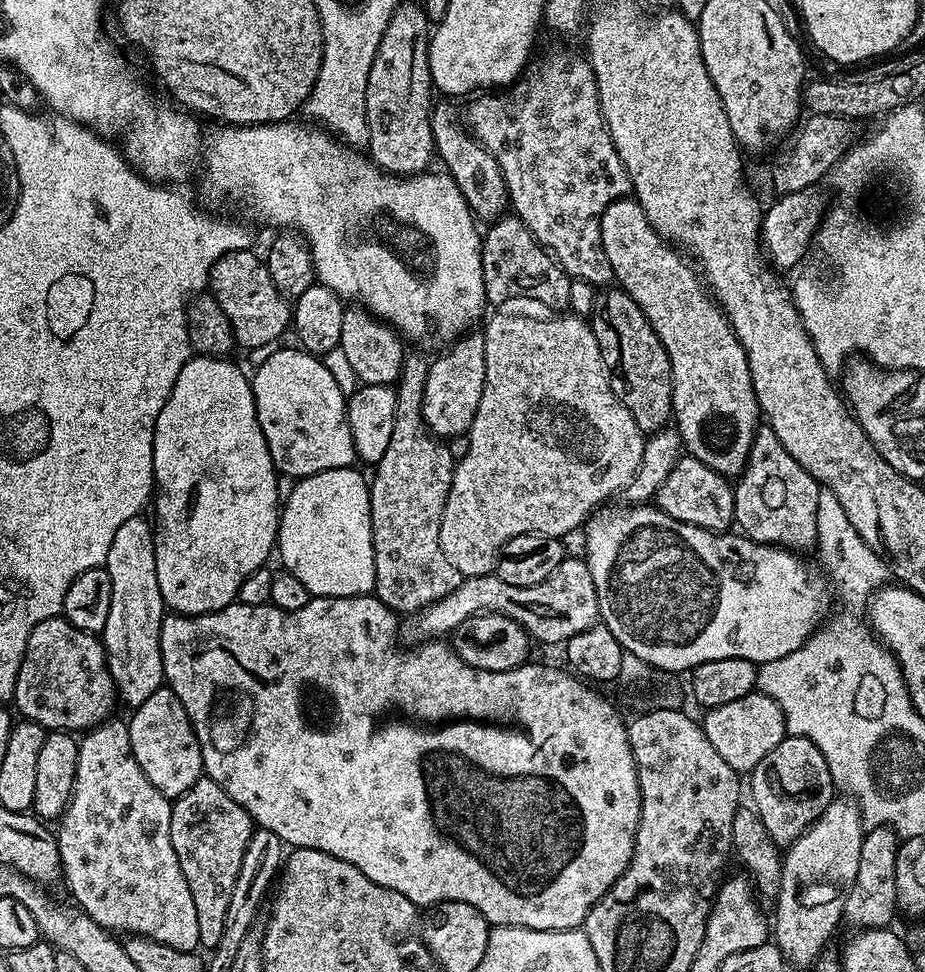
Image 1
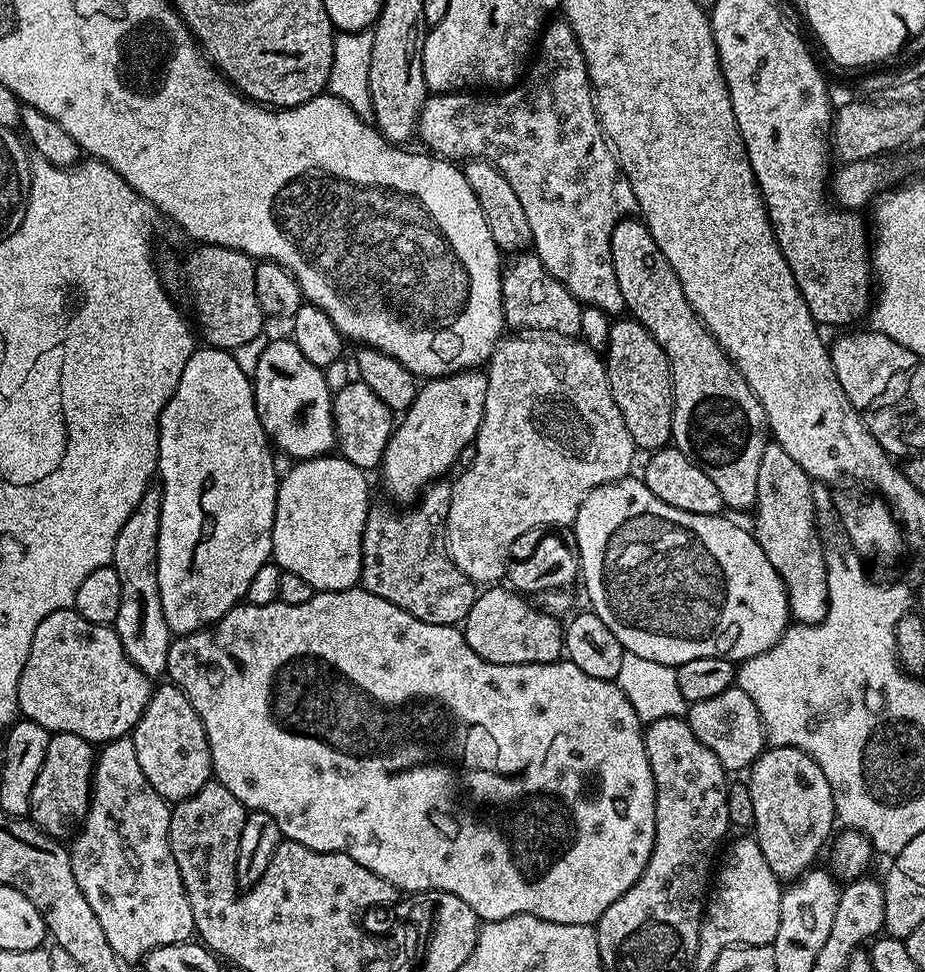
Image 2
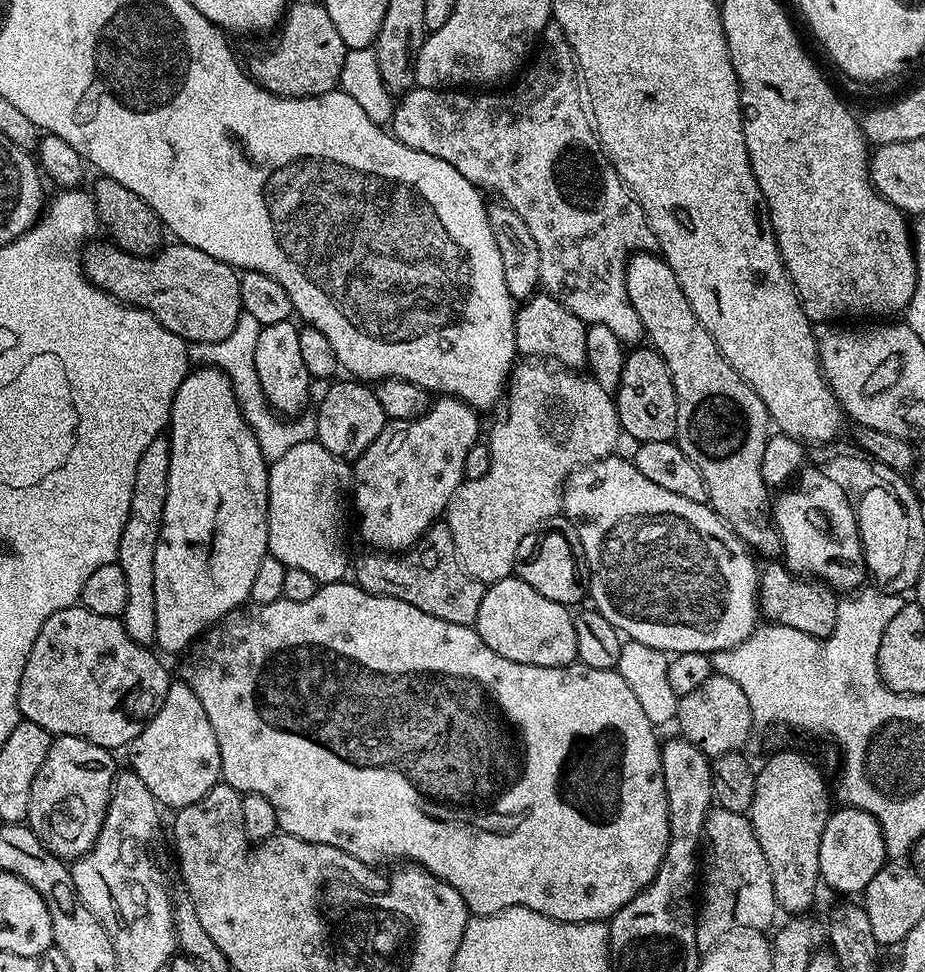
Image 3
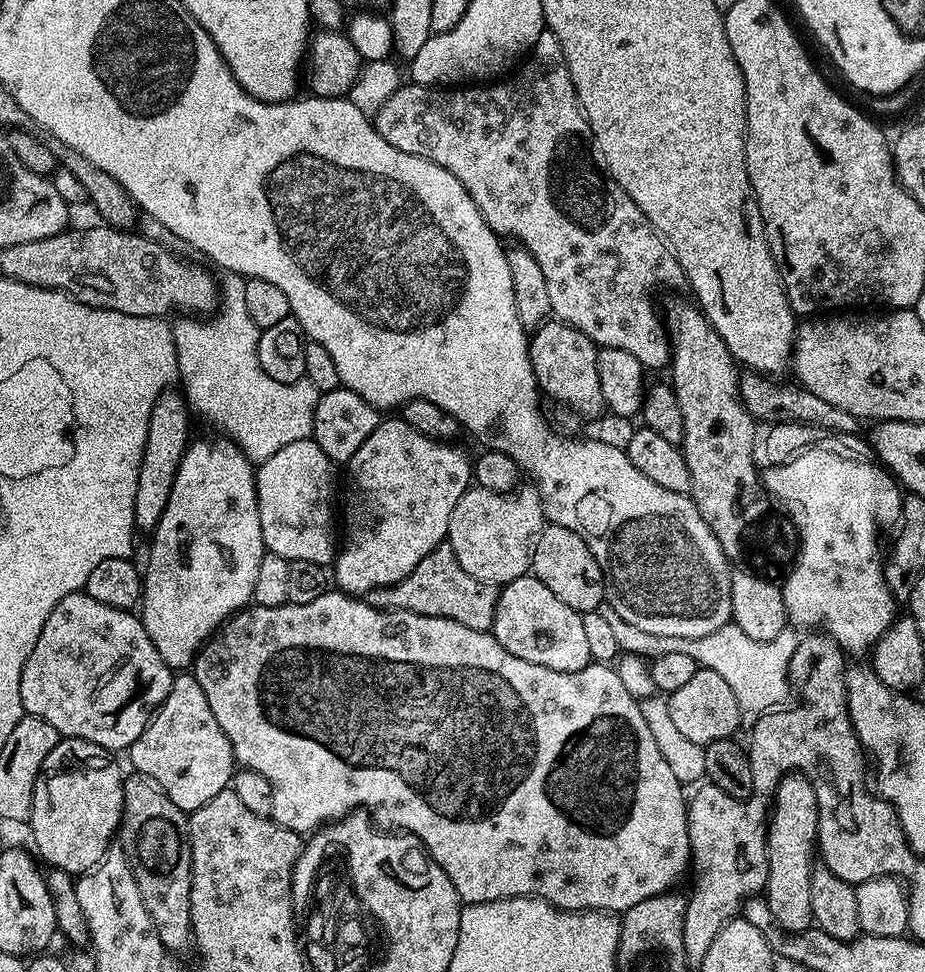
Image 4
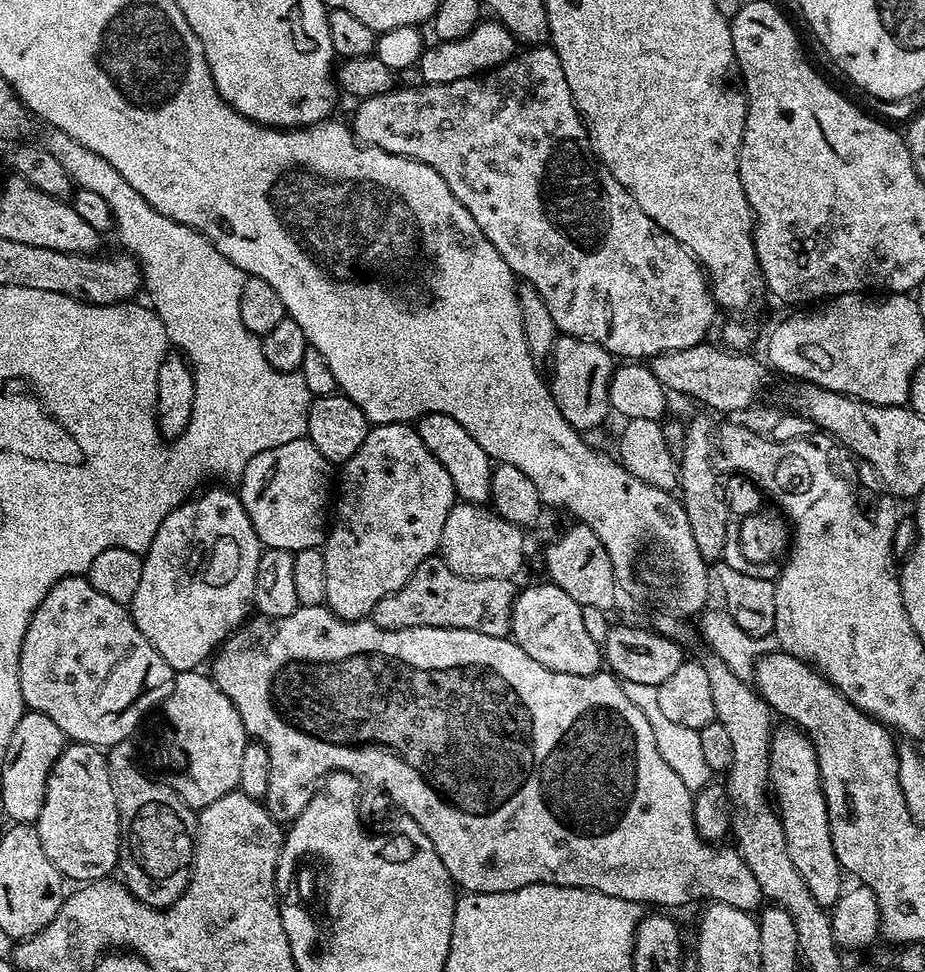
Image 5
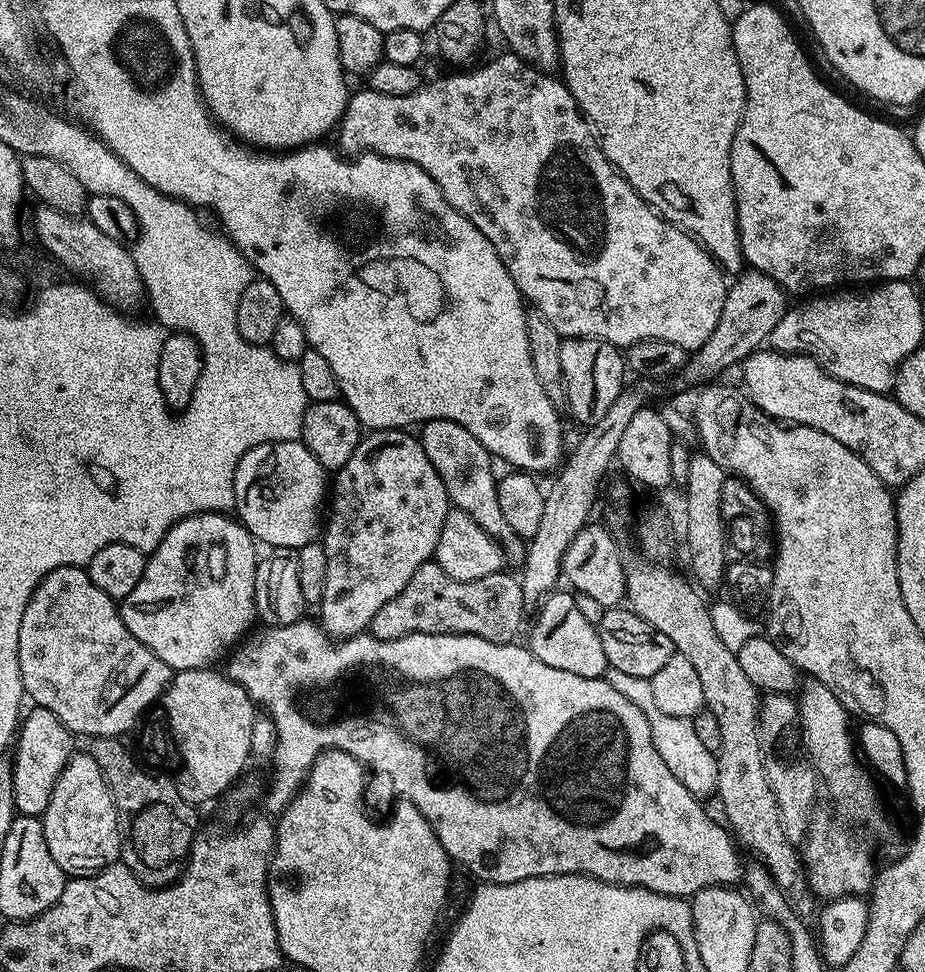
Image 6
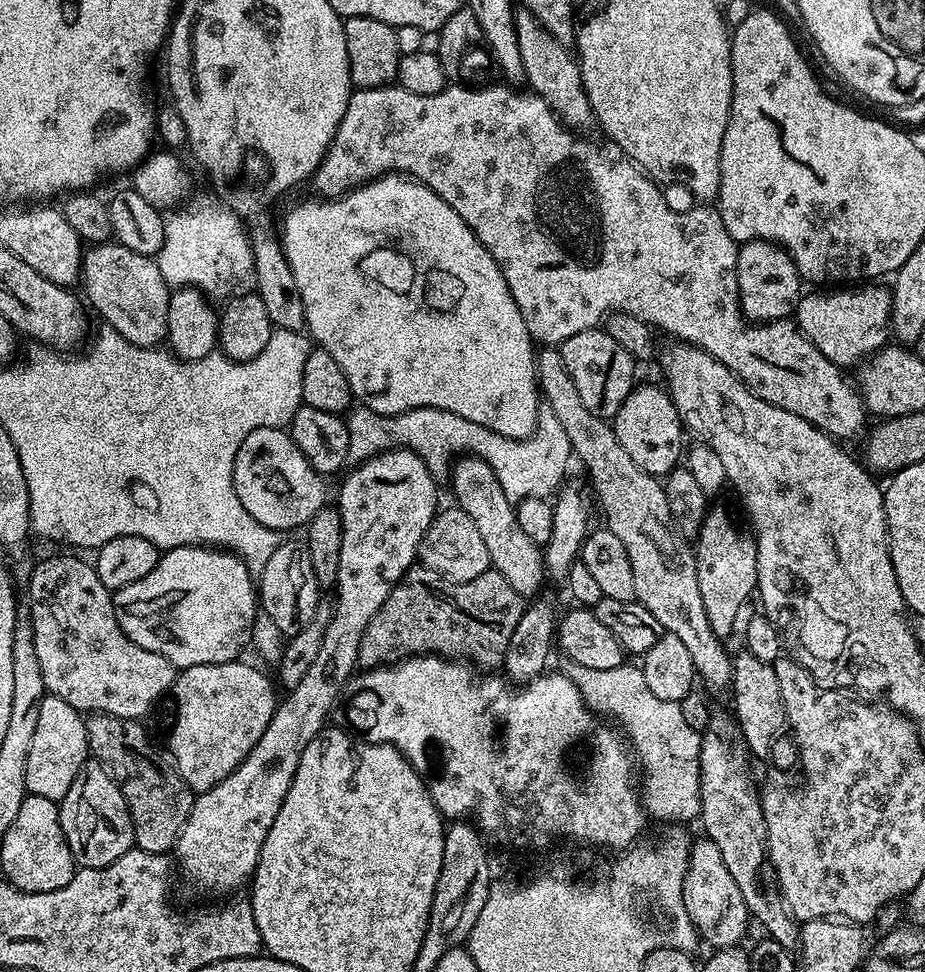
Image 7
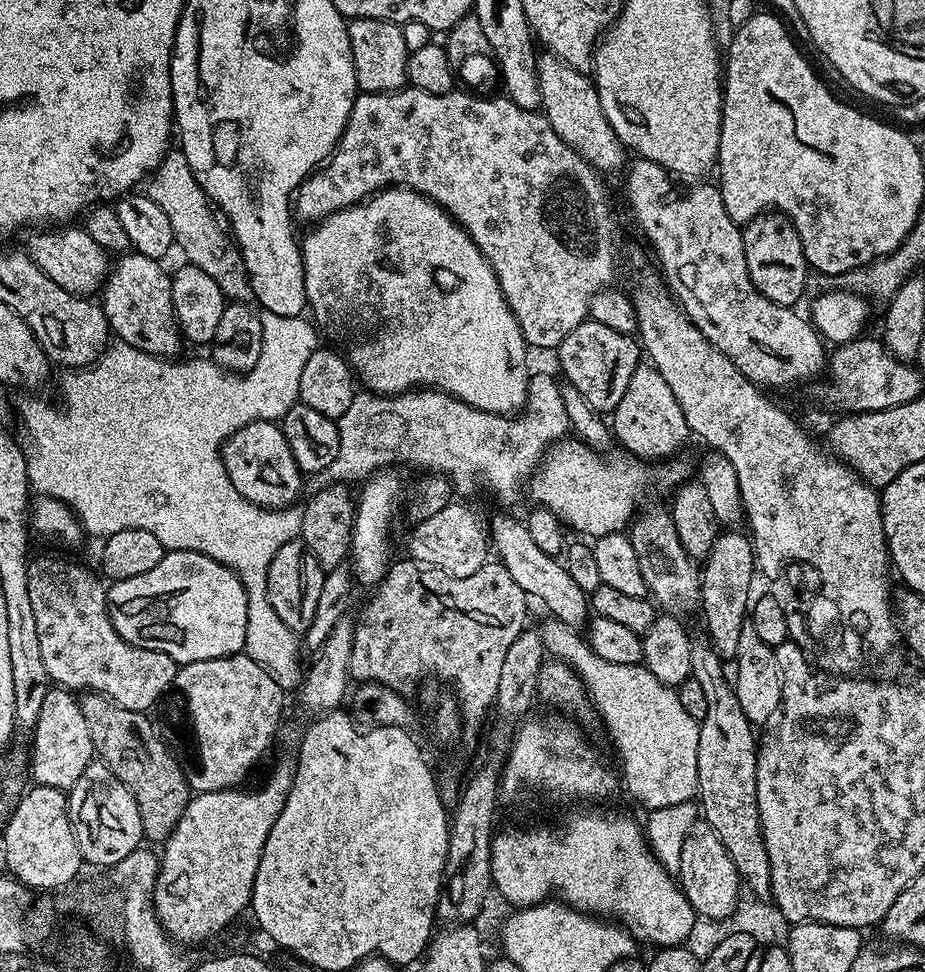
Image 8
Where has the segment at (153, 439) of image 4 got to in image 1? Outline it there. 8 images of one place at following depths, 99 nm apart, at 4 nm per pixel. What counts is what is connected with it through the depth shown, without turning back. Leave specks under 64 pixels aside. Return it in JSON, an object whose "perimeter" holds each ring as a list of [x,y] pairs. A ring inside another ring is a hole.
{"perimeter":[[[143,515],[130,518],[118,526],[114,542],[110,542],[110,554],[106,554],[104,567],[110,574],[110,614],[106,617],[106,626],[102,633],[102,643],[112,681],[116,683],[116,694],[121,701],[135,710],[165,683],[162,666],[162,622],[166,615],[162,590],[158,590],[158,570],[156,569],[156,538],[151,523],[144,521]]]}

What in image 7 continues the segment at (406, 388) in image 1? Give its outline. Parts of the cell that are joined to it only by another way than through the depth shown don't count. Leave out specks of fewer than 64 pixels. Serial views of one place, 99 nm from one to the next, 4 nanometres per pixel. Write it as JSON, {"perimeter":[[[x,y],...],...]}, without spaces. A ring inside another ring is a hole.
{"perimeter":[[[413,566],[393,588],[378,614],[370,618],[362,634],[360,660],[369,660],[369,665],[376,666],[381,662],[399,661],[409,654],[459,654],[461,657],[474,656],[478,660],[499,661],[508,651],[511,635],[525,607],[525,601],[498,571],[489,570],[470,582],[454,584],[451,579],[441,576],[430,567]]]}

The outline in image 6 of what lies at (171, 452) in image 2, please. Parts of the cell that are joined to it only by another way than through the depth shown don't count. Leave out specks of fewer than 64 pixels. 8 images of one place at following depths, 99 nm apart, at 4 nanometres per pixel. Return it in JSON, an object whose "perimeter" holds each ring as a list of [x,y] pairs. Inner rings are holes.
{"perimeter":[[[181,522],[175,528],[169,530],[166,538],[156,547],[155,552],[151,553],[144,570],[144,576],[138,582],[138,586],[134,586],[134,590],[130,590],[130,594],[126,594],[118,604],[120,617],[123,618],[123,624],[128,627],[130,634],[134,634],[134,638],[138,638],[138,642],[142,642],[150,651],[158,654],[158,658],[162,658],[162,662],[166,662],[174,670],[209,667],[213,663],[211,660],[218,659],[228,647],[231,649],[237,642],[243,641],[245,639],[243,636],[247,634],[252,620],[257,619],[254,582],[256,581],[258,555],[256,556],[257,545],[254,543],[252,533],[240,522],[208,525],[200,523],[204,522]]]}

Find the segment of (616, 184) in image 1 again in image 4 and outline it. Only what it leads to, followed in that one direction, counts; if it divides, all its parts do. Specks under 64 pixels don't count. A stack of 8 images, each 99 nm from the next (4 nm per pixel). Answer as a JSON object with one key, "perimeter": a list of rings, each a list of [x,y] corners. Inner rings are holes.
{"perimeter":[[[543,32],[523,63],[499,82],[487,86],[405,83],[382,102],[374,123],[378,134],[382,134],[390,146],[398,146],[398,150],[406,150],[406,154],[425,156],[450,170],[450,174],[466,186],[466,194],[474,198],[474,206],[478,206],[490,230],[501,238],[513,236],[519,247],[534,254],[550,289],[555,319],[582,330],[582,334],[600,348],[634,354],[645,370],[669,367],[670,341],[661,313],[658,308],[656,312],[652,301],[652,291],[659,284],[664,288],[683,285],[684,272],[675,252],[652,227],[646,214],[636,208],[622,186],[610,190],[612,210],[604,230],[600,230],[600,179],[604,173],[592,158],[592,131],[576,100],[574,82],[570,82],[570,70],[562,54],[562,42],[558,42],[552,32]]]}

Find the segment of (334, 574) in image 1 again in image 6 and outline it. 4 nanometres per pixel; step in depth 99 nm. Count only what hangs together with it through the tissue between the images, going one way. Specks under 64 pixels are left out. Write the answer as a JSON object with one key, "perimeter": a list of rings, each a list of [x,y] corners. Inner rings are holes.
{"perimeter":[[[273,440],[254,446],[238,462],[234,478],[236,508],[244,508],[244,527],[261,545],[273,544],[276,550],[299,550],[313,543],[312,535],[322,524],[320,507],[326,504],[324,476],[325,468],[300,440]]]}

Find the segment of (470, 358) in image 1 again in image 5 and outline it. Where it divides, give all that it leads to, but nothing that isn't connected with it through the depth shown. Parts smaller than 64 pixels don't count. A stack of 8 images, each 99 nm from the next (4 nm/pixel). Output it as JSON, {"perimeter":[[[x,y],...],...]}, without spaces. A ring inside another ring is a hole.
{"perimeter":[[[411,423],[407,424],[377,424],[369,427],[366,442],[362,442],[362,446],[358,446],[358,454],[354,454],[354,458],[350,458],[342,466],[344,472],[338,476],[338,488],[340,484],[340,497],[335,497],[334,512],[336,508],[336,521],[331,521],[330,531],[327,533],[326,539],[322,545],[324,553],[324,561],[326,562],[326,598],[324,604],[335,614],[340,620],[362,620],[371,617],[374,606],[378,606],[378,602],[382,602],[382,598],[386,598],[390,594],[397,592],[402,586],[406,586],[406,582],[410,578],[410,574],[414,574],[414,570],[418,570],[418,566],[422,566],[422,562],[426,562],[426,558],[437,555],[440,551],[440,539],[442,538],[442,526],[446,526],[446,514],[450,514],[452,507],[458,503],[458,497],[455,492],[454,483],[451,482],[450,475],[447,474],[446,468],[442,462],[438,460],[426,448],[419,437],[417,429]]]}

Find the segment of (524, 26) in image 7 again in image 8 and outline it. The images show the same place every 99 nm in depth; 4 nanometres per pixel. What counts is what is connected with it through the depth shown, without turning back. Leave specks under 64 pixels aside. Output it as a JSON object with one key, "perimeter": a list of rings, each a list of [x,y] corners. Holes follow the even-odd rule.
{"perimeter":[[[551,54],[537,59],[536,73],[540,82],[540,101],[543,115],[566,146],[570,146],[588,165],[594,165],[600,174],[616,174],[624,164],[626,149],[618,138],[602,110],[602,102],[596,93],[596,85],[585,73],[563,64]]]}

